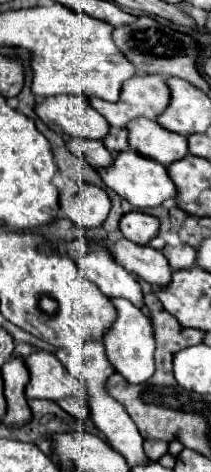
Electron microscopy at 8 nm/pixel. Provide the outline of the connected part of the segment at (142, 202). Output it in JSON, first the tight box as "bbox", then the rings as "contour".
{"bbox":[99,152,177,210],"contour":[[[119,152],[113,160],[113,164],[107,170],[99,170],[103,182],[117,192],[121,198],[125,198],[131,206],[139,208],[139,210],[147,210],[147,208],[157,208],[161,206],[165,200],[175,198],[177,196],[177,188],[173,184],[173,180],[167,174],[167,168],[161,164],[155,164],[155,160],[147,160],[143,156],[139,156],[137,152]]]}

